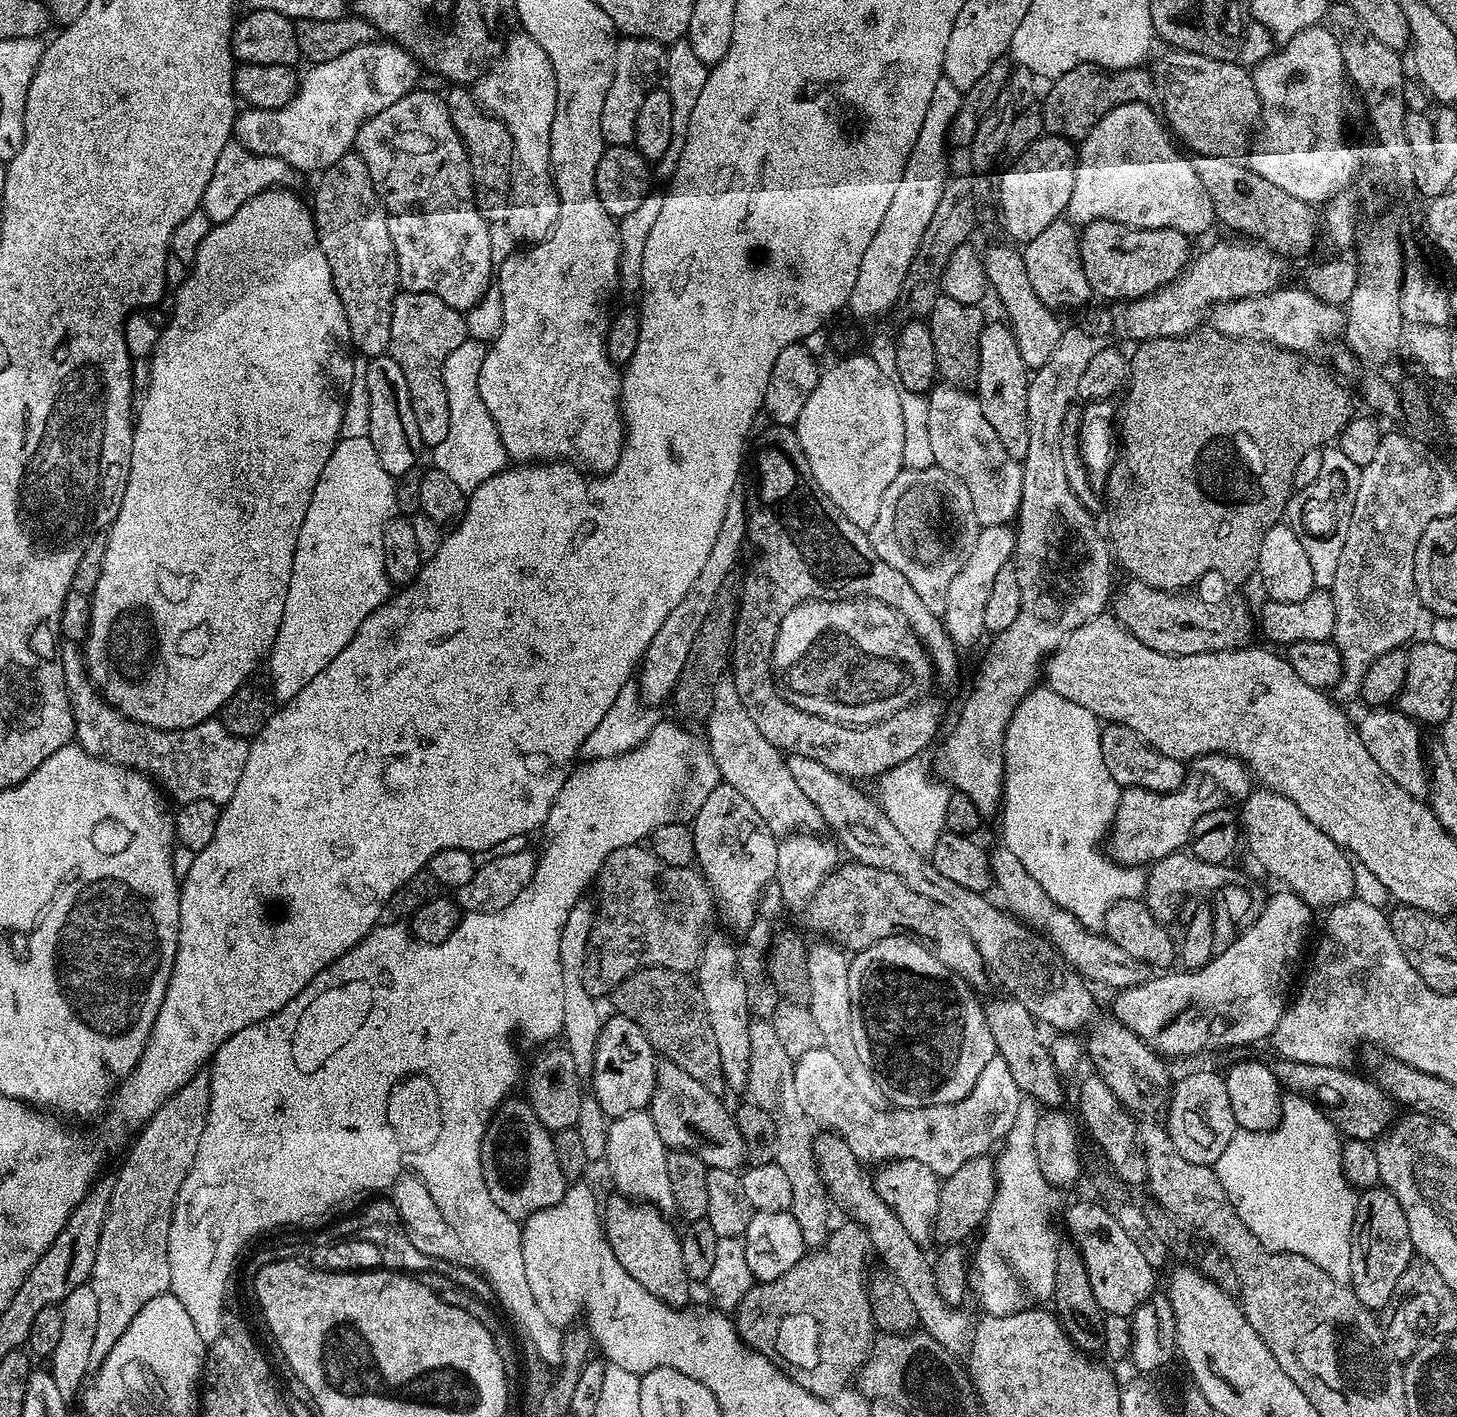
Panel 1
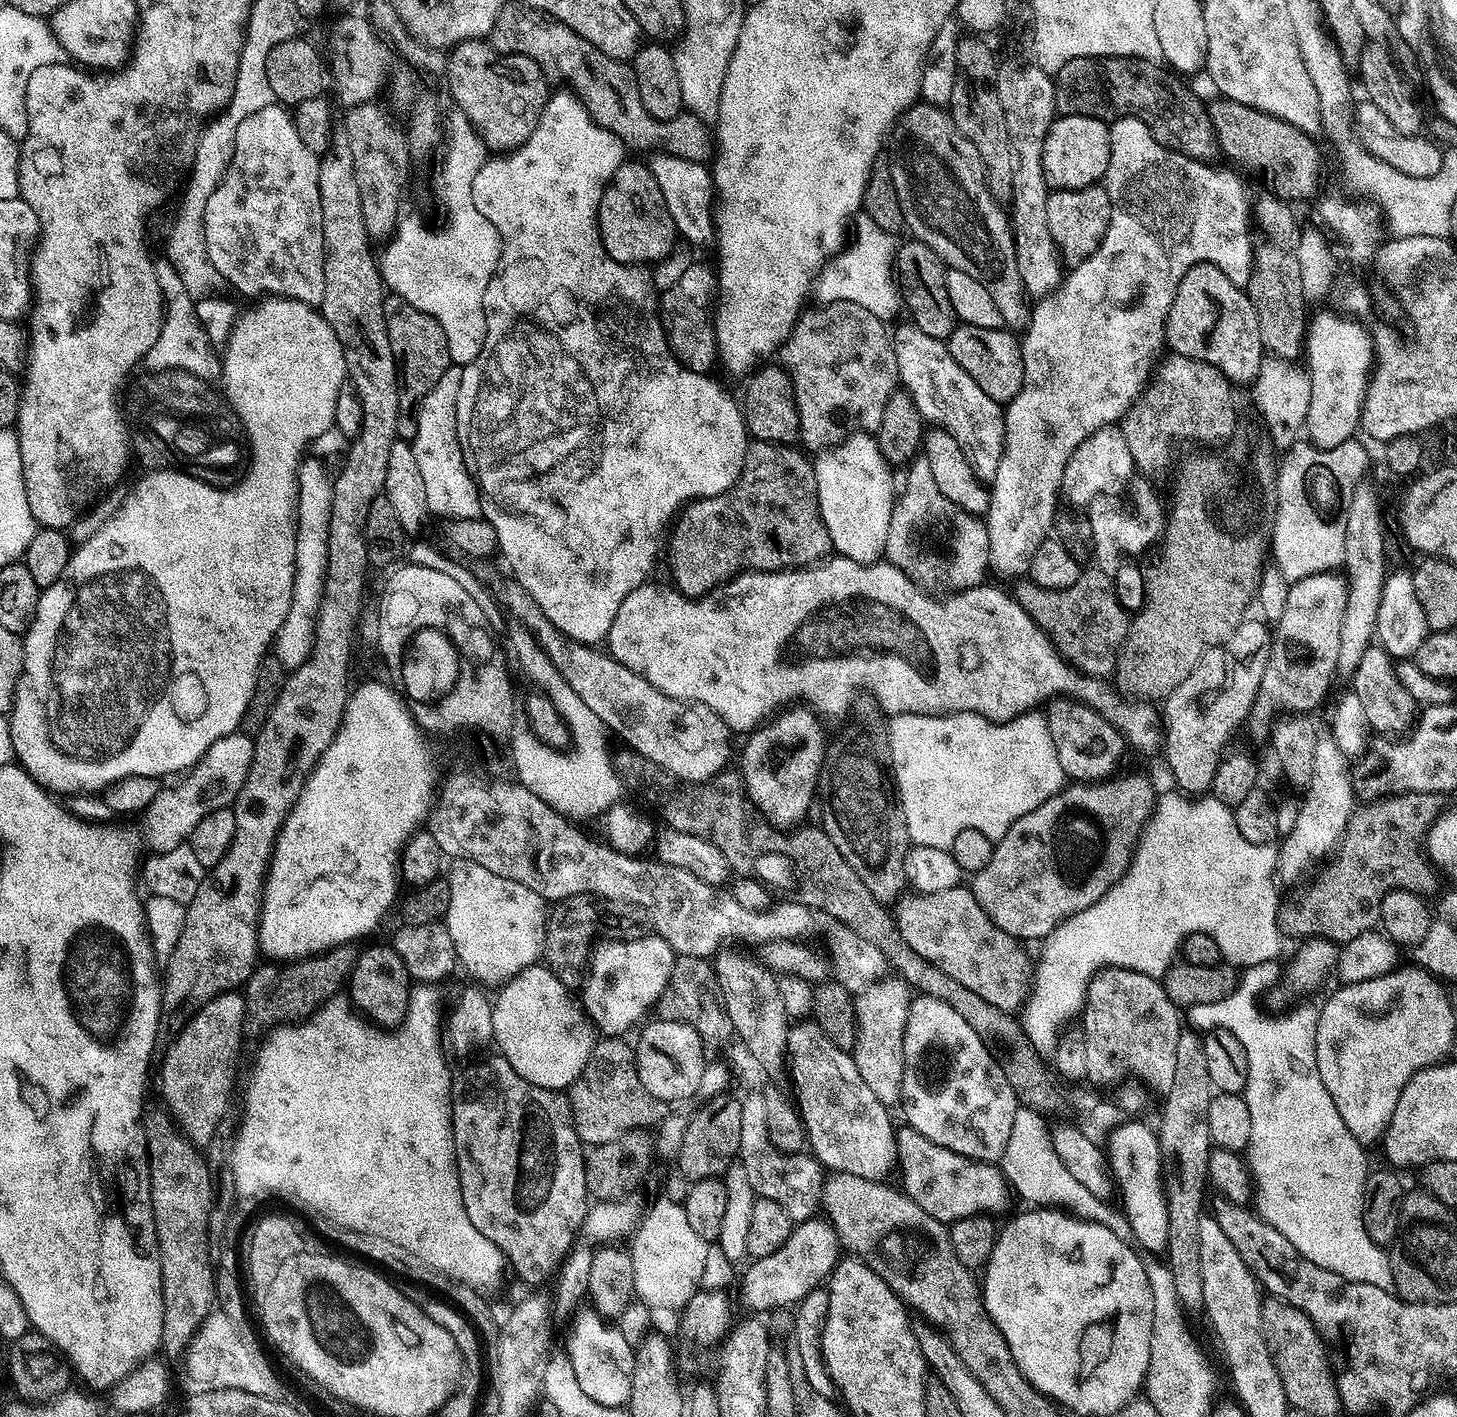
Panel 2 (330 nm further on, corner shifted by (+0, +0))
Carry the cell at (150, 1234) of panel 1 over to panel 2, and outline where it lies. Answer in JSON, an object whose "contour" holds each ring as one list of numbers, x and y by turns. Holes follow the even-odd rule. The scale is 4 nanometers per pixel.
{"contour":[[239,991,224,992,215,996,210,1003,204,1005,176,1037,176,1045,164,1056,164,1065,160,1068,160,1092,164,1095,164,1104,173,1116,175,1127,193,1145,211,1145,217,1139,216,1127,224,1120,228,1112,228,1103,232,1100,232,1087,236,1084,236,1059,240,1056,240,1039,246,1029,246,1013,244,998]]}

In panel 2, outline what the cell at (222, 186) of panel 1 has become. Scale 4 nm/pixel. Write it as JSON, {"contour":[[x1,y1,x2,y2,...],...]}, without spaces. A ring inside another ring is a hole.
{"contour":[[274,102,270,106,262,106,262,110,257,110,254,114,248,115,238,125,238,130,234,134,234,158,230,158,230,166,226,170,226,174,222,178,222,182,218,186,218,190,214,190,214,194,210,194,210,202,206,202,206,218,204,219,204,229,206,230,206,254,210,254,210,262,216,269,218,274,222,274,225,285,229,289,237,288,244,296,252,296,251,298,269,297,269,296,285,296,291,300,297,300,303,304,311,304,319,306,322,302,322,294,326,294,326,274,324,273,324,235,322,234,322,198,318,194,318,166,320,165,320,157,315,156,306,145,302,143,302,138,298,138,298,130,294,130,294,122,292,121,292,112,285,105]]}

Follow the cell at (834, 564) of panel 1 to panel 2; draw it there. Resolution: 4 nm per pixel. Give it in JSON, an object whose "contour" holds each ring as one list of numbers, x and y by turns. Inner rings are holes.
{"contour":[[765,440,749,443,742,474,734,487,720,496,693,500,679,513,675,521,676,529,672,532,672,541,668,544,668,552,674,563,681,563,680,572,684,575,684,584,689,588,689,593,707,594,713,588,727,583,733,576,739,576,741,572,792,570,797,566,812,566,825,559,824,552,832,548,832,542,826,525,819,517,813,461,807,460,803,454,805,455,796,446,771,444],[712,516,732,516,732,524,728,524,728,528,719,528,720,536,715,539]]}

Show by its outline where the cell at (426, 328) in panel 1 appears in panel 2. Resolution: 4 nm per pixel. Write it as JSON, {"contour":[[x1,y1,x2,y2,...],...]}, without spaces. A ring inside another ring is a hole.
{"contour":[[385,295,384,317,386,318,386,334,390,334,390,350,394,350,396,376,400,380,400,410,397,437,401,441,410,442,416,436,416,418,412,411,419,405,420,399,430,394,430,386,446,374,449,364,452,363,450,350,446,342,446,330,438,326,430,314,422,314,418,306,410,306,406,298]]}

